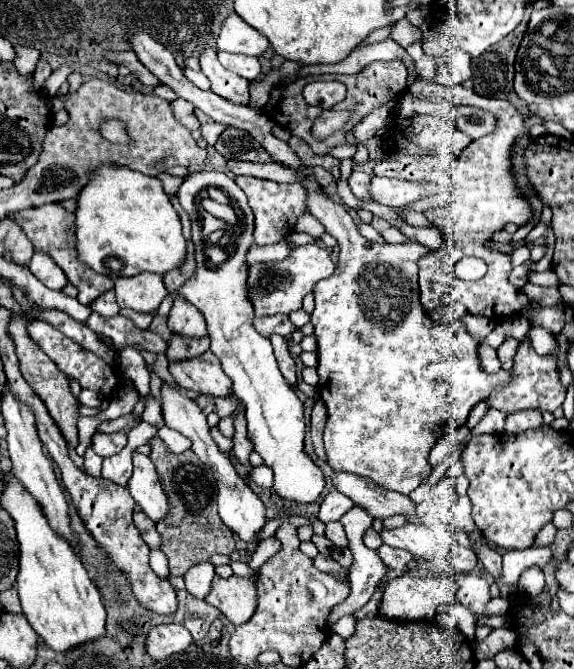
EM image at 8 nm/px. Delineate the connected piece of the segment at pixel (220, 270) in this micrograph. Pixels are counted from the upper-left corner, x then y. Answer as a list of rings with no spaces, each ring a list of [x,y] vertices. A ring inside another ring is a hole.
[[[199,171],[189,175],[179,189],[179,203],[189,213],[193,223],[193,243],[197,257],[197,273],[179,289],[179,295],[193,303],[207,319],[207,329],[211,337],[211,351],[219,357],[223,371],[233,381],[233,391],[247,405],[247,435],[253,443],[253,449],[261,455],[263,463],[273,469],[273,493],[285,501],[297,503],[315,503],[325,487],[323,471],[309,459],[303,447],[305,421],[303,421],[303,403],[295,391],[283,379],[271,341],[261,337],[253,329],[253,307],[247,299],[247,265],[245,255],[253,245],[253,211],[247,205],[247,195],[237,187],[237,183],[225,173]],[[209,187],[219,187],[223,193],[235,201],[243,211],[243,233],[235,239],[235,251],[219,267],[211,267],[205,255],[205,239],[201,235],[201,221],[195,199],[201,191]]]

